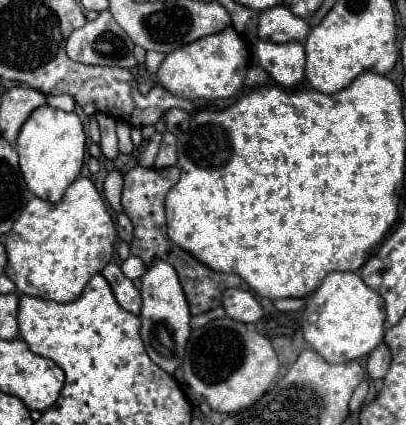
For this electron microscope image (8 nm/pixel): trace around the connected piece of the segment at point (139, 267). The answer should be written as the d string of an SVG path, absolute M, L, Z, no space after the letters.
M129 255L125 261L123 261L123 265L121 265L121 271L125 273L125 277L129 277L129 279L137 279L137 277L141 277L141 273L145 273L145 263L137 257L137 255Z

